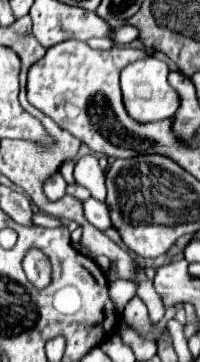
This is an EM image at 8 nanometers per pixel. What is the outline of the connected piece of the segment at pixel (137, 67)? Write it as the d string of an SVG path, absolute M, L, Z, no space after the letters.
M147 57L147 59L135 61L127 69L123 69L123 77L121 77L123 101L125 101L127 113L135 121L141 121L141 123L159 121L165 117L173 117L177 113L177 109L181 107L181 99L175 93L175 89L169 85L167 73L169 73L167 63L159 61L157 57Z

